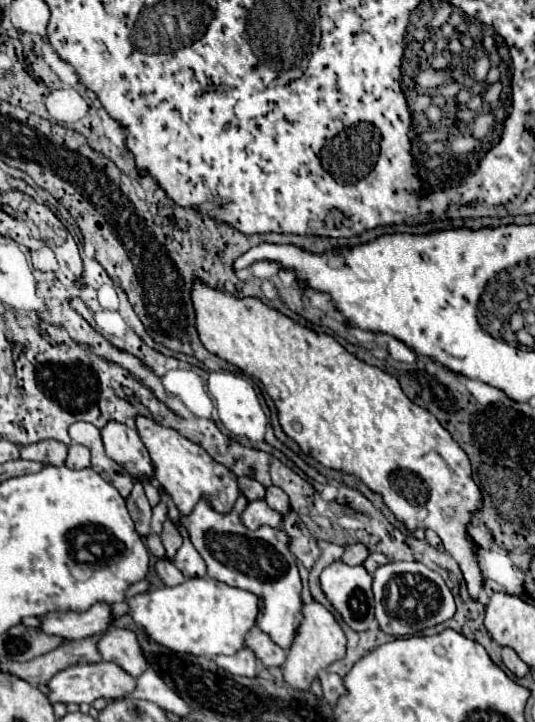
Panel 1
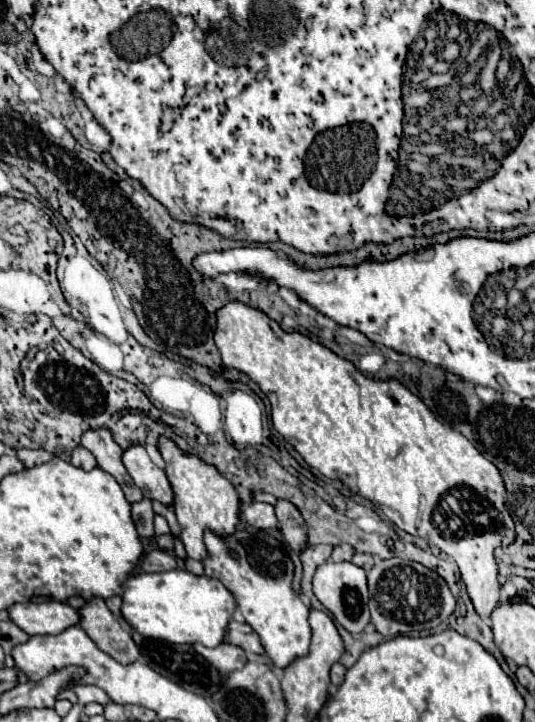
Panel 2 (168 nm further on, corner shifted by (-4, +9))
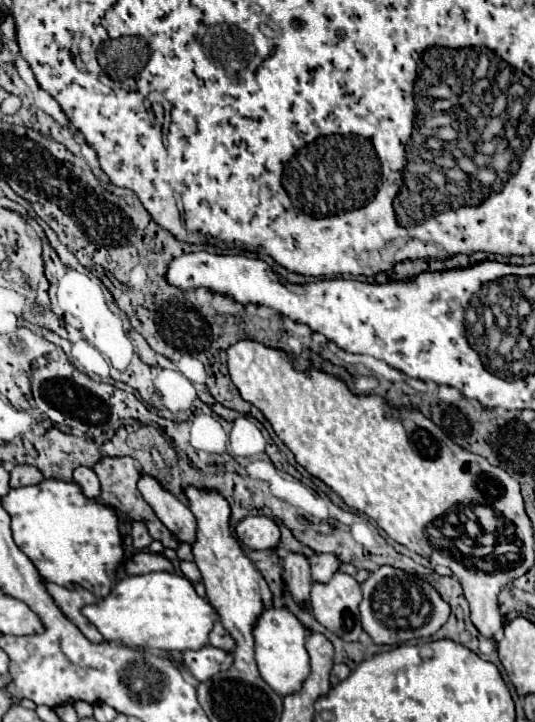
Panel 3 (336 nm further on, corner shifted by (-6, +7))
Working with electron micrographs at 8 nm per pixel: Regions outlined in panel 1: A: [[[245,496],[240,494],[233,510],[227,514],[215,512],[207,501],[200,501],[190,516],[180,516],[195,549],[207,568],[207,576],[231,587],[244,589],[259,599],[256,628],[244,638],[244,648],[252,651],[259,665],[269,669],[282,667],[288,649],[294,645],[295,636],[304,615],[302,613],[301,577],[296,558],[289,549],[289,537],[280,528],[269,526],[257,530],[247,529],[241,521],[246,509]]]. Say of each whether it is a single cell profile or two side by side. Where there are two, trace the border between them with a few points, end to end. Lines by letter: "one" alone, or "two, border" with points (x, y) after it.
A: two, border (256, 628), (264, 632), (280, 648), (287, 650)

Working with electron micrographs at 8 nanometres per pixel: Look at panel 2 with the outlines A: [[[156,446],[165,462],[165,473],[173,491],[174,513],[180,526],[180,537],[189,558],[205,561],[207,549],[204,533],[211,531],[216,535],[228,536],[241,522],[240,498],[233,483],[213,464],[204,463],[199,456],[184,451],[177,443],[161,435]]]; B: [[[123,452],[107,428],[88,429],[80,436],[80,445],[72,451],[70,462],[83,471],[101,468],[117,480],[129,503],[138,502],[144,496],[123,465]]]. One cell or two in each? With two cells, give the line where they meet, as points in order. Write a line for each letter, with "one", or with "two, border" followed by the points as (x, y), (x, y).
A: one
B: two, border (79, 445), (83, 445), (92, 454), (97, 466)

